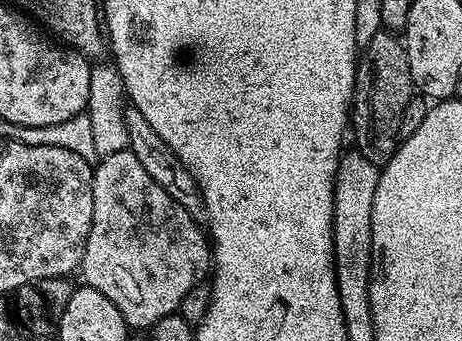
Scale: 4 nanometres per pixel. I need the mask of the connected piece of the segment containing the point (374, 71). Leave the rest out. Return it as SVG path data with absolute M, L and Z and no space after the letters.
M382 29L379 33L375 33L375 37L371 37L371 41L364 44L363 50L360 52L357 61L357 84L353 86L353 105L351 108L351 139L354 139L356 150L360 151L363 157L367 157L367 161L371 161L378 169L384 167L387 161L391 161L391 157L397 152L397 144L401 139L399 133L399 125L403 121L403 113L407 109L407 105L415 97L415 88L413 86L413 78L411 77L411 65L407 61L407 49L404 42L394 32Z

